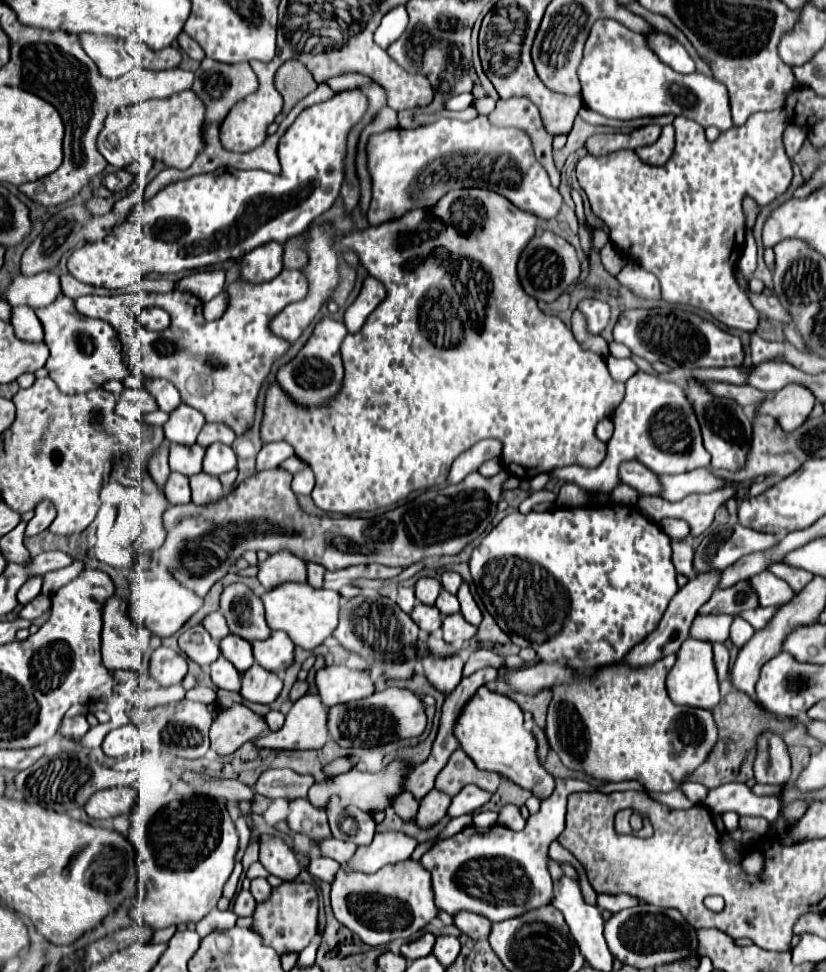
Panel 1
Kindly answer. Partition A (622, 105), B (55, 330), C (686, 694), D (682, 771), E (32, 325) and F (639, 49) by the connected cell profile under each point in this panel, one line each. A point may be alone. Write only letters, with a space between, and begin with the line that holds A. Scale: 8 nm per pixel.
A F
B
C
D
E

